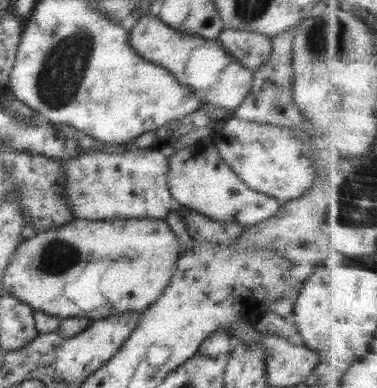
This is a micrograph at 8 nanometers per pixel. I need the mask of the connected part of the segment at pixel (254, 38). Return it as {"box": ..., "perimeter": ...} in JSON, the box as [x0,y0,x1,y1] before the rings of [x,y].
{"box":[217,27,272,72],"perimeter":[[[227,27],[217,39],[230,55],[253,72],[270,59],[272,38],[262,33]]]}

